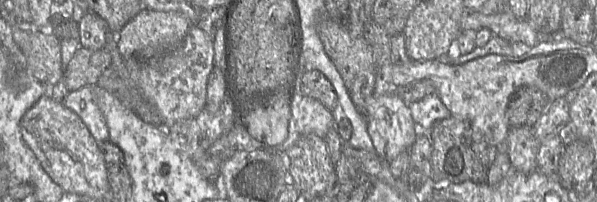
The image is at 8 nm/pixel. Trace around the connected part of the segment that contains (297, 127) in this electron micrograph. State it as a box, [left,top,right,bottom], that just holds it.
[272,92,335,154]

